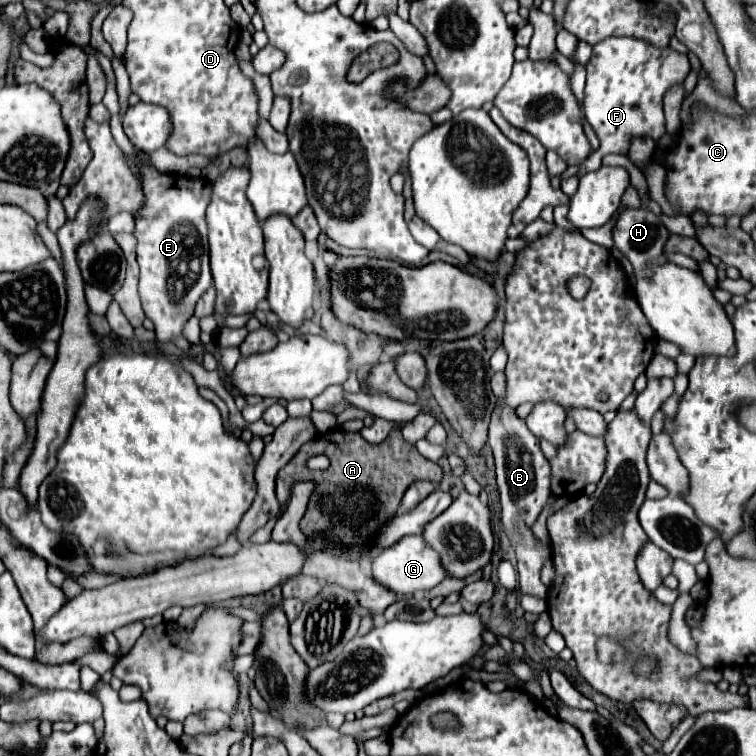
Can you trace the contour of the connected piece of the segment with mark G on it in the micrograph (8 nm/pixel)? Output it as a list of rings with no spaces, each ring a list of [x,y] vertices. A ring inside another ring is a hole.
[[[406,536],[398,544],[390,546],[388,550],[382,550],[374,562],[372,562],[372,578],[380,586],[388,588],[394,594],[414,594],[414,592],[424,592],[434,588],[438,582],[446,578],[446,572],[438,560],[438,552],[430,550],[430,546],[424,544],[422,536]]]

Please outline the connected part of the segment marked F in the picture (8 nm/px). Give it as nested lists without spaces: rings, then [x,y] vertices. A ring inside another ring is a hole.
[[[618,36],[606,38],[592,48],[592,56],[586,62],[586,88],[584,88],[584,114],[594,134],[600,140],[600,147],[593,151],[579,166],[580,178],[602,165],[607,154],[628,154],[630,140],[636,136],[650,136],[660,140],[666,133],[664,94],[684,82],[690,72],[686,54],[672,48],[658,50],[644,40]]]

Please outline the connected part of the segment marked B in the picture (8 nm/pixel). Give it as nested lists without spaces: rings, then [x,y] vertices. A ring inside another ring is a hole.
[[[496,372],[490,380],[492,392],[496,398],[494,410],[492,410],[492,420],[488,428],[488,446],[494,452],[496,460],[496,482],[498,482],[498,492],[500,492],[500,504],[502,504],[502,524],[506,534],[512,532],[514,516],[520,510],[524,512],[526,524],[534,524],[540,510],[544,508],[548,496],[550,496],[550,462],[540,450],[540,440],[528,430],[526,422],[516,414],[514,408],[504,404],[504,394],[506,394],[506,376],[504,372]]]

